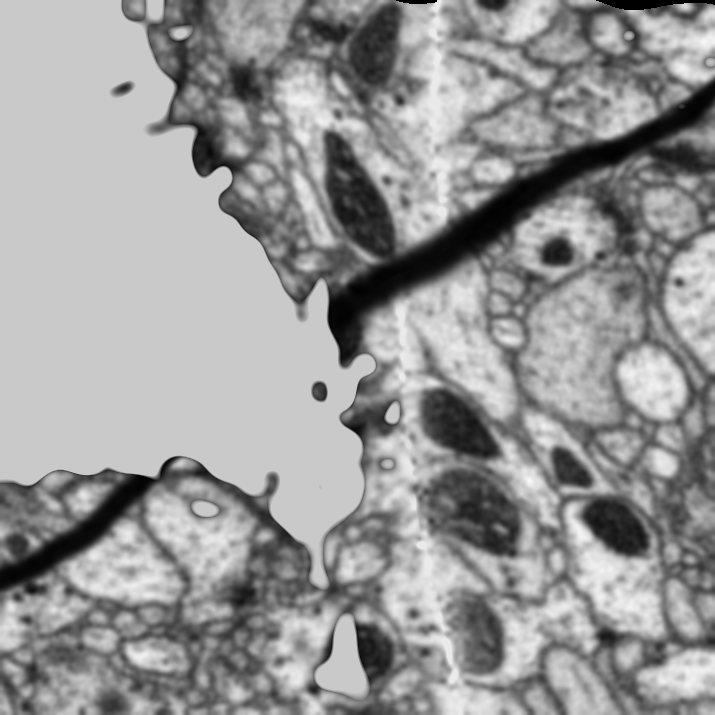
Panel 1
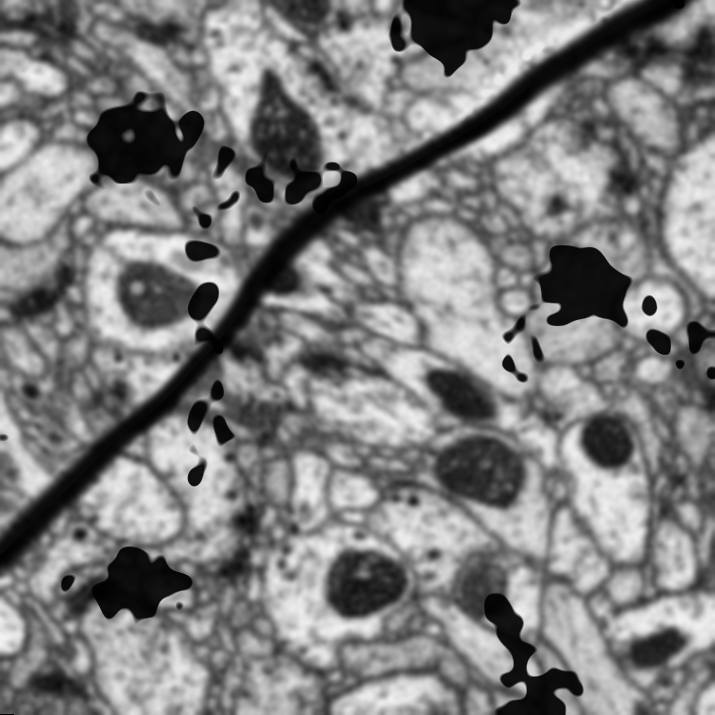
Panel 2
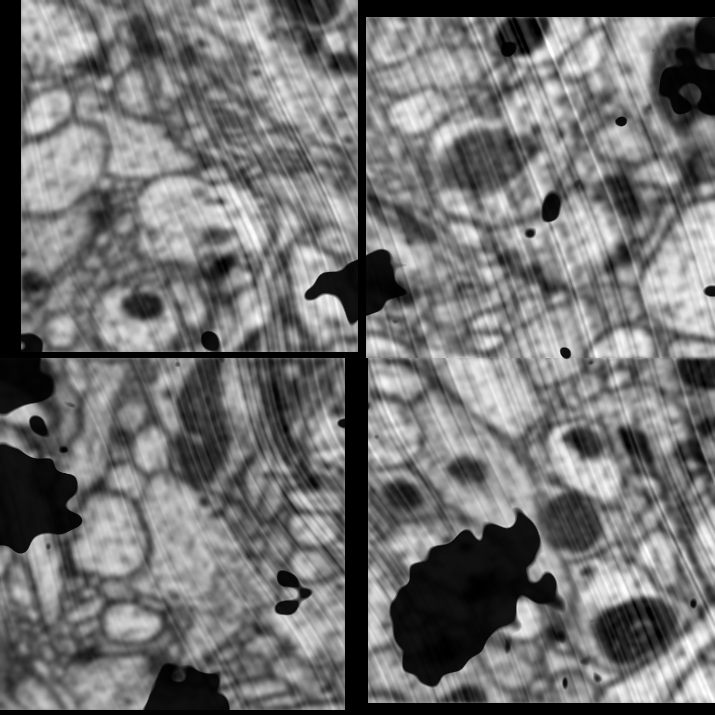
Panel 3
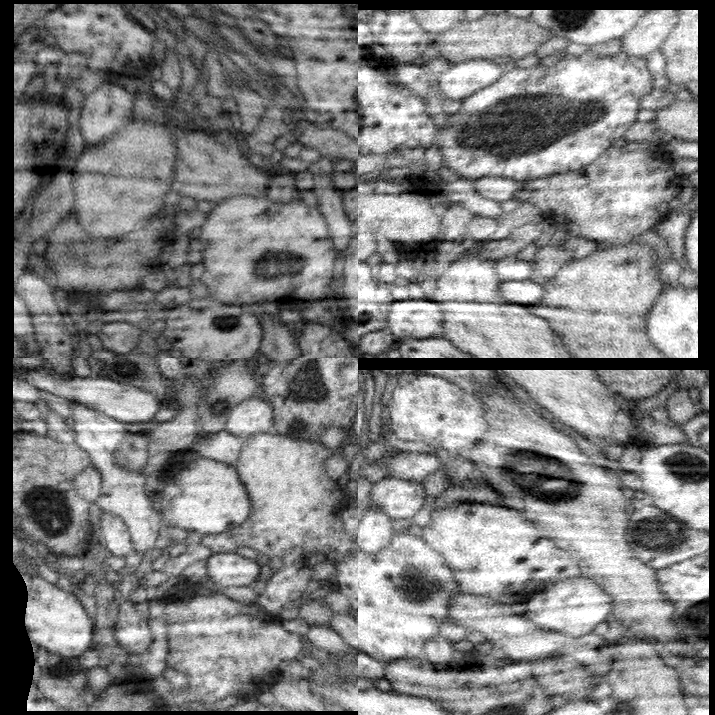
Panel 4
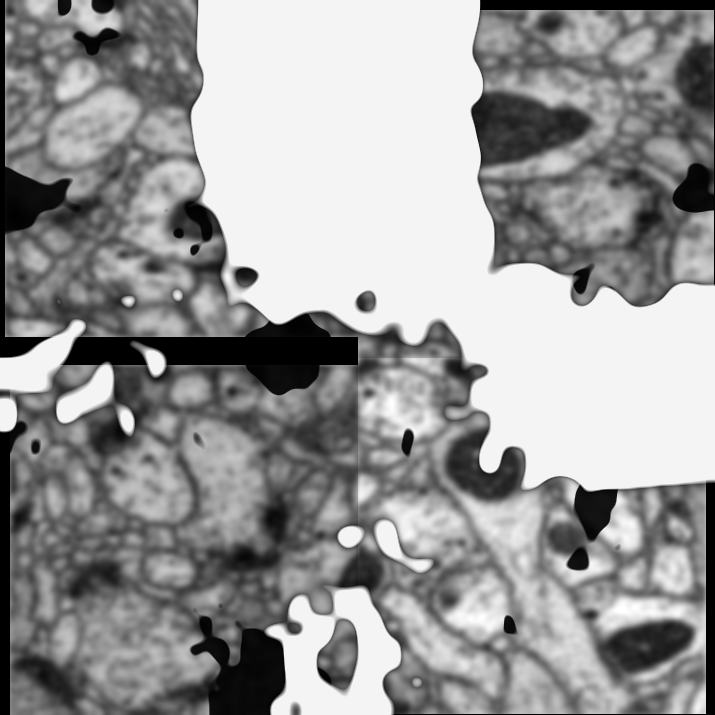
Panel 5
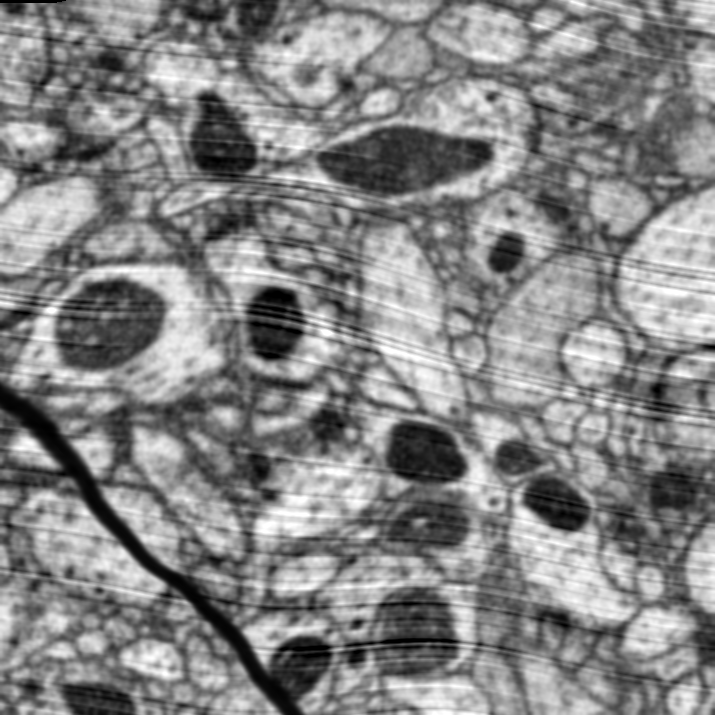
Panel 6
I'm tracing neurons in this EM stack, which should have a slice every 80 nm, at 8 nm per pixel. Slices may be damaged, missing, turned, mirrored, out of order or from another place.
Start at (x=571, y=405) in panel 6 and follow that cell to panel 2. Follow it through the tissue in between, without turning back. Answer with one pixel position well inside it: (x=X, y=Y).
(x=608, y=369)

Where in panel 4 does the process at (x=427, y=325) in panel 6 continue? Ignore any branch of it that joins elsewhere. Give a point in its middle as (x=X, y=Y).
(x=508, y=340)

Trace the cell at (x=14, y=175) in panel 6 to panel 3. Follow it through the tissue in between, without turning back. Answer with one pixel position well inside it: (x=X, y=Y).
(x=43, y=114)

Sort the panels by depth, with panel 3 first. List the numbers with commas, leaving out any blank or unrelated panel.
3, 4, 5, 2, 1, 6

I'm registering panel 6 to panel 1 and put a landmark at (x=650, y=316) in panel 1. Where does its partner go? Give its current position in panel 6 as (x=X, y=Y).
(x=592, y=305)

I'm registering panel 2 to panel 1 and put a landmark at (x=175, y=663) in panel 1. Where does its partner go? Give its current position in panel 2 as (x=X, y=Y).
(x=192, y=599)

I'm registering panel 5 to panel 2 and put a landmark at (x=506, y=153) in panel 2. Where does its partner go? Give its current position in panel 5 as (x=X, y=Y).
(x=547, y=176)

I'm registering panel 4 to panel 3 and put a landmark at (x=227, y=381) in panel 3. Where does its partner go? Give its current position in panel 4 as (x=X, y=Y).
(x=333, y=363)

